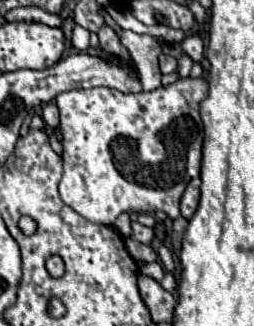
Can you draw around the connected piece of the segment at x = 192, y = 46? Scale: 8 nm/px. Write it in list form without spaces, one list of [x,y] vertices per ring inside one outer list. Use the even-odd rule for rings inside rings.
[[[191,35],[181,42],[184,54],[188,55],[195,63],[200,63],[203,59],[204,42],[199,35]]]

